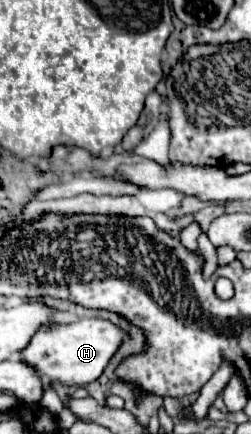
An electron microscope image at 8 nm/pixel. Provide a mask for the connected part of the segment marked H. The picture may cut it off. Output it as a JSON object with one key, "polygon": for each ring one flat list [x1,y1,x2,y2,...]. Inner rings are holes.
{"polygon":[[82,318,76,322,42,326,42,330,38,330,38,334,34,334,34,338,30,340,30,346,22,350,22,358,54,384,84,386,100,378,110,358,116,354,116,350,122,346,126,338,128,332,112,324,110,320]]}

